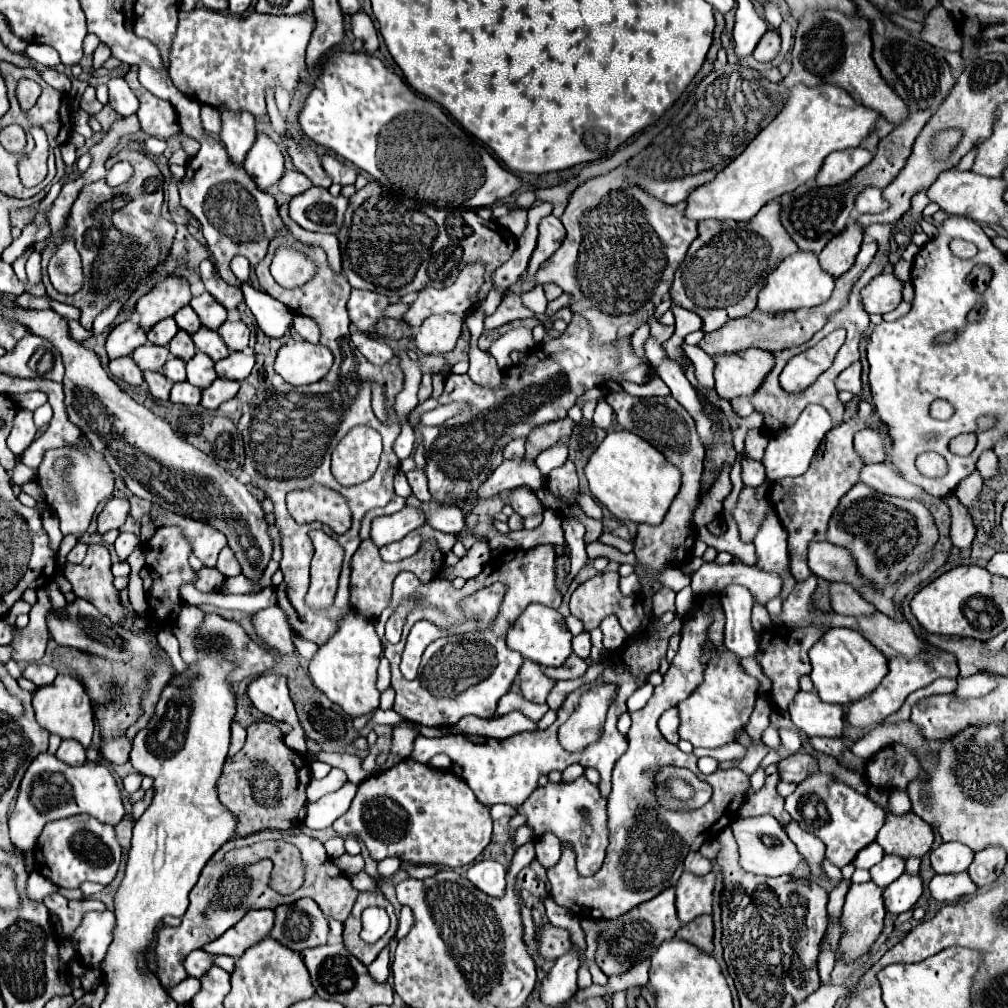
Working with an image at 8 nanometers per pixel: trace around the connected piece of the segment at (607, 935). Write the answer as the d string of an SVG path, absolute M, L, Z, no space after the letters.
M676 887L666 889L664 893L656 895L654 899L646 901L644 905L638 905L630 913L608 921L608 929L600 937L600 947L596 953L596 963L604 971L604 975L620 975L628 967L636 965L638 961L646 959L652 955L654 949L658 949L664 941L672 939L676 931L682 927L678 917L676 917L676 907L674 907L674 897L676 897Z

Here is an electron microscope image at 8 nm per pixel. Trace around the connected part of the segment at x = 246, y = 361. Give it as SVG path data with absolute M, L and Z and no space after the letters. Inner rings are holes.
M232 351L226 359L220 359L216 363L216 373L218 377L242 381L250 375L254 363L256 363L256 357L252 351Z

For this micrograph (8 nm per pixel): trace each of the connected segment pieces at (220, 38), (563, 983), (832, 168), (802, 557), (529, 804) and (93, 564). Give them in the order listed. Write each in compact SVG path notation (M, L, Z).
M194 9L190 13L180 11L178 31L172 41L170 51L170 77L174 85L188 97L200 101L202 105L210 107L224 107L228 111L248 111L254 117L266 113L264 103L264 89L276 87L276 79L292 91L298 83L300 71L306 69L304 63L304 51L310 41L310 35L314 31L314 15L312 11L306 11L302 15L294 17L276 17L276 15L262 15L252 13L248 17L238 17L230 13L220 13L212 9Z
M572 945L572 951L564 953L564 957L558 957L548 977L542 981L540 995L548 1007L562 1007L578 991L576 985L576 973L580 967L578 955L580 955L578 945Z
M862 147L830 153L824 159L824 165L822 165L820 173L816 175L816 183L820 187L838 185L838 183L846 181L848 177L852 177L858 169L862 169L870 161L872 161L872 153L866 151L866 149L862 149Z
M860 403L858 413L844 421L842 425L834 427L822 441L820 457L818 461L810 463L810 469L794 479L780 479L772 483L770 489L770 501L774 503L774 509L788 533L788 553L790 553L790 573L796 581L804 581L810 575L810 569L806 569L808 563L808 545L812 541L826 541L828 521L832 519L836 505L840 503L840 497L852 489L860 481L860 469L864 467L862 457L856 453L852 445L854 433L866 429L874 421L874 407L870 403Z
M580 777L574 783L549 782L546 787L537 787L520 807L516 807L516 813L526 817L526 825L534 829L534 837L538 837L538 833L554 833L562 845L570 843L576 853L580 875L594 875L602 867L608 847L606 801L600 797L598 787L586 777Z
M90 545L82 563L68 563L64 567L64 577L72 583L76 597L90 601L100 613L110 617L112 623L122 621L118 591L112 585L110 553L104 545Z

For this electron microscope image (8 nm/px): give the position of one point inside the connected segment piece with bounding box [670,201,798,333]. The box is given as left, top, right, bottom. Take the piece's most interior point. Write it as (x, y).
(726, 266)

